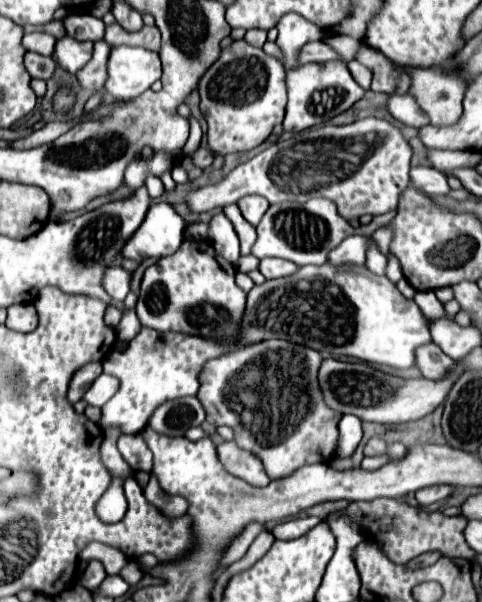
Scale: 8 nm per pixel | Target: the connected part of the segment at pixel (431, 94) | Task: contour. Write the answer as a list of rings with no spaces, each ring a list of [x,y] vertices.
[[[408,68],[408,76],[412,76],[410,92],[430,116],[432,126],[452,126],[460,120],[466,76],[448,76],[438,68]]]

